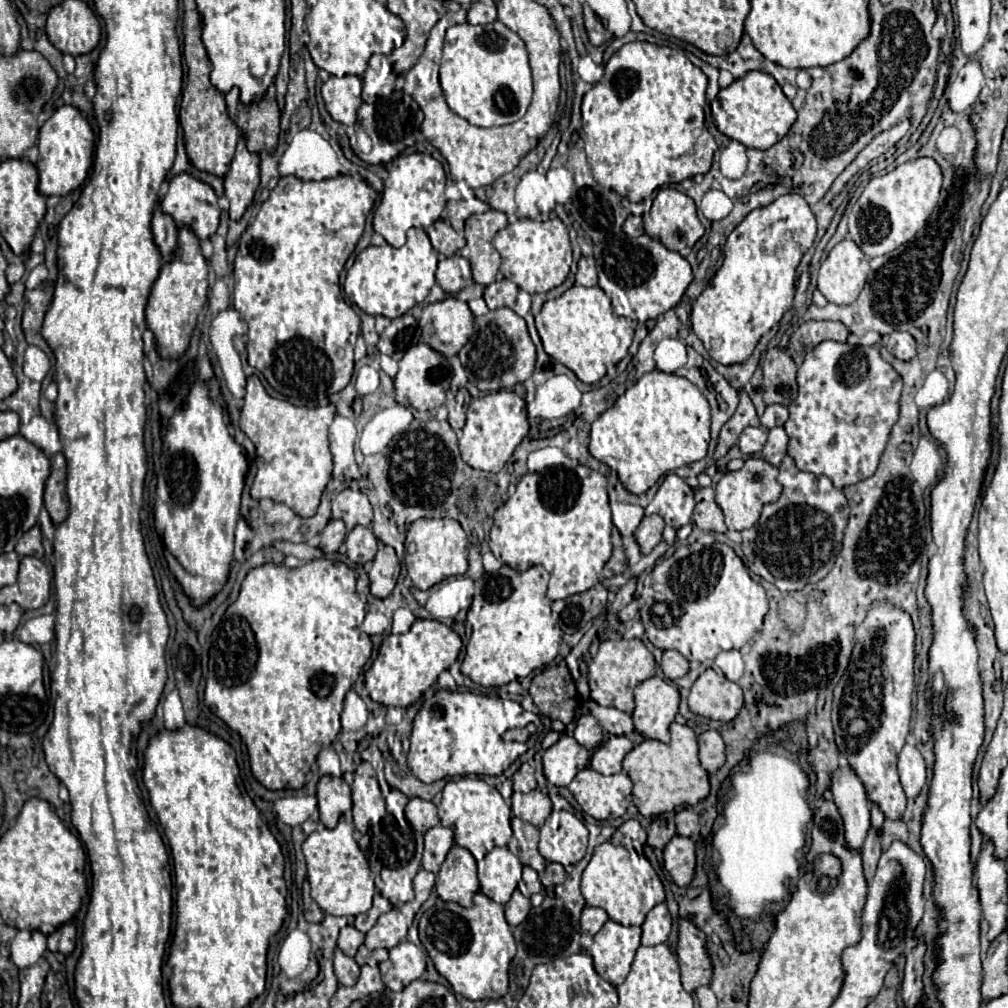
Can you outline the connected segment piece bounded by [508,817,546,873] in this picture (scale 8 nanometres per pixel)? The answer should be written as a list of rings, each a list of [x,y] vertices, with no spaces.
[[[520,819],[511,820],[512,837],[508,843],[510,851],[520,857],[524,865],[530,865],[538,873],[544,871],[546,859],[538,851],[538,829]]]

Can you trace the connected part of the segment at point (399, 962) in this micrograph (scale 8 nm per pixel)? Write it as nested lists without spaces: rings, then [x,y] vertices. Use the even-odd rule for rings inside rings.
[[[402,941],[390,949],[390,957],[380,963],[382,981],[392,991],[400,991],[426,971],[426,955],[410,941]]]

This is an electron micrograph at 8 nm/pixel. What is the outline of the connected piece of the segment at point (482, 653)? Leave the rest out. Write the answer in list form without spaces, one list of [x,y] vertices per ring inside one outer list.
[[[502,565],[494,573],[484,573],[476,581],[476,593],[472,607],[468,609],[466,619],[466,657],[462,663],[462,675],[470,677],[474,683],[484,687],[500,687],[514,679],[524,679],[530,671],[540,669],[548,665],[560,649],[562,631],[558,628],[560,616],[550,611],[552,601],[546,597],[548,587],[548,571],[542,565],[534,565],[528,571],[520,573],[510,569],[508,565]]]

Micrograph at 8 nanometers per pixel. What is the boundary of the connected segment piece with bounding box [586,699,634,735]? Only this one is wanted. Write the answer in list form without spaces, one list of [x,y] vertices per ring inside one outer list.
[[[592,699],[586,701],[586,707],[588,707],[590,715],[594,715],[598,719],[604,733],[608,733],[608,735],[630,735],[634,731],[632,717],[628,713],[614,709],[614,707],[602,707],[602,705],[594,703]]]

